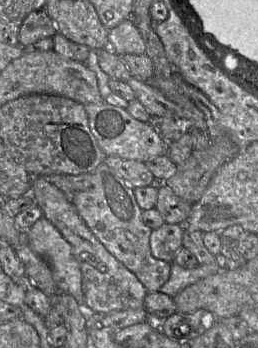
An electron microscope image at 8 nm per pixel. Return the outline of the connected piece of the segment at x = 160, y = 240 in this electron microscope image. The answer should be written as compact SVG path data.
M167 223L152 230L150 235L152 255L156 259L172 263L177 251L183 247L182 238L184 232L184 225Z

